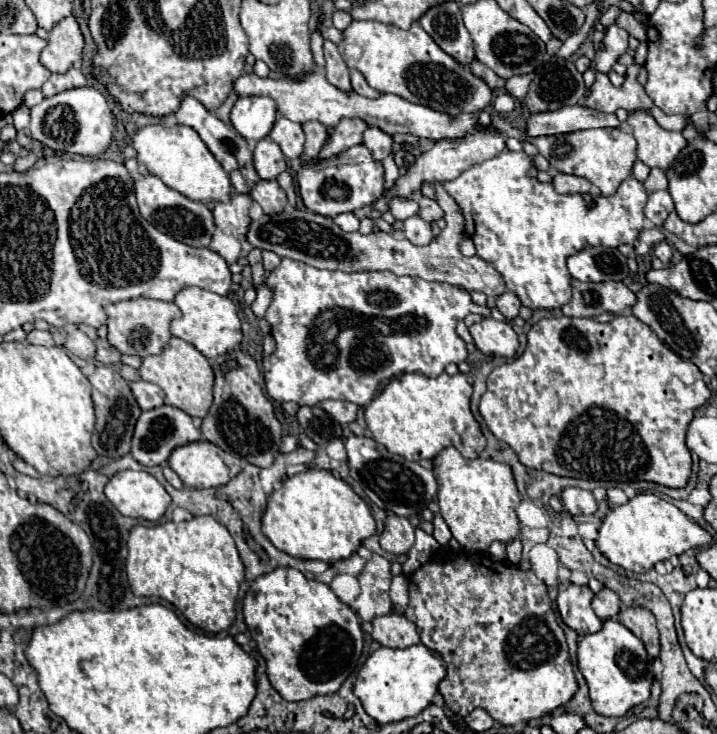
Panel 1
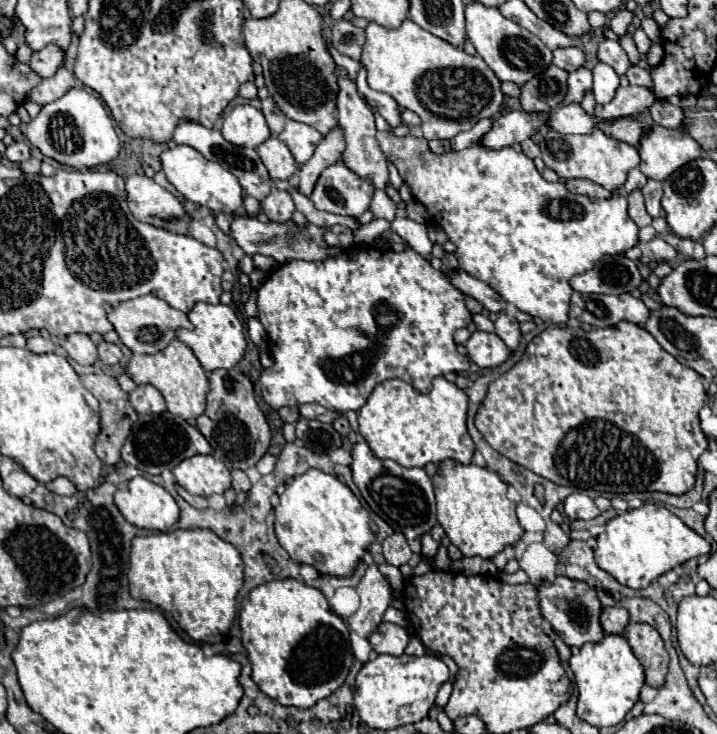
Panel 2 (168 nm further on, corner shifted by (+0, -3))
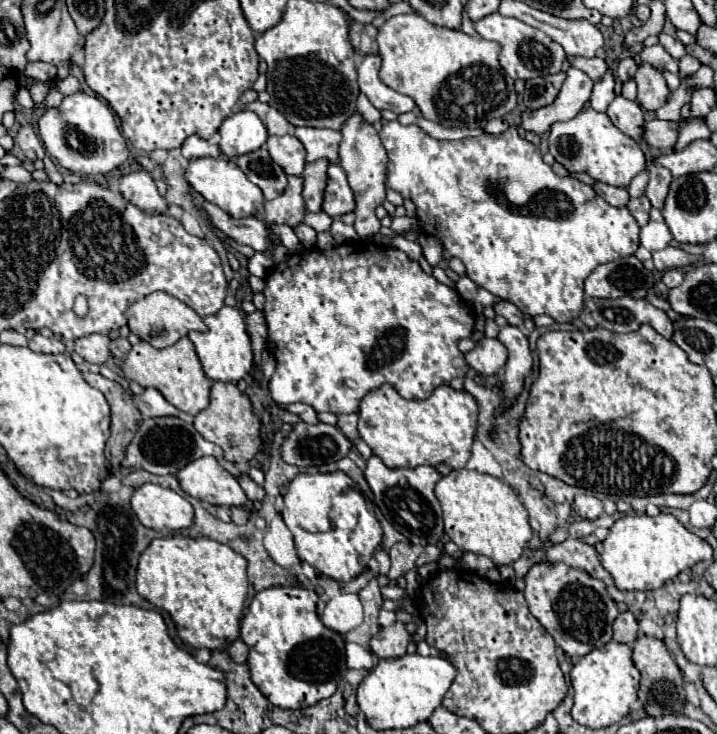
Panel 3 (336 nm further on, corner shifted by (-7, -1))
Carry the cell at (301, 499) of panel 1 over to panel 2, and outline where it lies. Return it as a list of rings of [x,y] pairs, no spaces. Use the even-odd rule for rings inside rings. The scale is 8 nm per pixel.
[[[308,469],[306,473],[294,477],[284,493],[278,497],[278,507],[274,509],[276,521],[276,537],[278,543],[286,549],[292,561],[296,563],[308,563],[322,575],[334,575],[334,577],[348,577],[354,573],[356,565],[360,563],[362,555],[368,551],[370,543],[376,539],[376,525],[370,521],[368,511],[362,507],[358,497],[334,475],[328,475],[320,469]]]

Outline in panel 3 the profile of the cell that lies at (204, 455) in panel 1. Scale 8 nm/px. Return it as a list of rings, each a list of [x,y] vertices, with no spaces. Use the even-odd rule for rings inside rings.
[[[215,457],[191,461],[177,473],[177,479],[187,495],[203,499],[211,505],[241,507],[247,501],[239,481],[227,469],[223,469]]]

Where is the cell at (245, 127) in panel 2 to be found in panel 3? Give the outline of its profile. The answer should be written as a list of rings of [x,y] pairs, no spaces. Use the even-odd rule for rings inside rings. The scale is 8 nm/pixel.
[[[239,111],[227,117],[219,127],[219,135],[219,147],[227,159],[259,149],[269,137],[263,121],[253,111]]]

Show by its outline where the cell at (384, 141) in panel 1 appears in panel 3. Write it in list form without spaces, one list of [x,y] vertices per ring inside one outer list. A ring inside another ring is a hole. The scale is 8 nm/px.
[[[353,113],[343,123],[341,135],[343,135],[343,141],[339,147],[339,159],[341,159],[341,167],[347,173],[349,185],[353,189],[355,201],[357,201],[355,231],[361,239],[369,239],[375,233],[379,233],[379,227],[381,227],[379,219],[375,217],[375,207],[385,201],[385,193],[387,193],[387,185],[385,185],[387,183],[387,151],[381,145],[377,129],[369,121],[365,121],[361,117],[361,113]]]

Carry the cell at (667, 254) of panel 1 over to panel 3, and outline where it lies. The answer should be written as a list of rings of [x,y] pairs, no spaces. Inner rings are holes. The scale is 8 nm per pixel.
[[[669,269],[669,271],[665,271],[663,273],[663,283],[671,289],[671,287],[675,287],[675,285],[681,285],[683,283],[683,271],[679,271],[679,269]]]

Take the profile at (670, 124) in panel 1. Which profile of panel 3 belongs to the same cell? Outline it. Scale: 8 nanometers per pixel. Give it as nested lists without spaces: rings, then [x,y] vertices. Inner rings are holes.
[[[641,63],[635,73],[635,81],[637,81],[637,89],[639,89],[637,101],[641,107],[645,107],[647,111],[657,111],[659,107],[665,105],[669,87],[659,69],[655,69],[649,63]]]

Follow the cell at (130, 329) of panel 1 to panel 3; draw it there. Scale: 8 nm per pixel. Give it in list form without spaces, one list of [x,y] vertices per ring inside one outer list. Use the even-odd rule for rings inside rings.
[[[155,291],[139,301],[135,301],[127,311],[125,311],[125,317],[127,317],[127,323],[129,323],[129,329],[133,335],[137,335],[141,341],[147,341],[149,345],[161,349],[161,347],[169,347],[173,345],[175,341],[179,341],[181,337],[185,337],[189,331],[203,331],[207,329],[203,319],[191,309],[187,307],[185,303],[181,303],[179,299],[175,299],[173,295],[169,293],[163,293],[163,291]]]

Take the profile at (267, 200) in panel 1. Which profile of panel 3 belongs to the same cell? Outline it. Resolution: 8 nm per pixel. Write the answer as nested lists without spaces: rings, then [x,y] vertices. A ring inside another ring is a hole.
[[[289,177],[285,191],[273,199],[265,201],[265,223],[287,223],[289,227],[295,227],[305,217],[305,201],[301,197],[303,179],[301,177]]]

